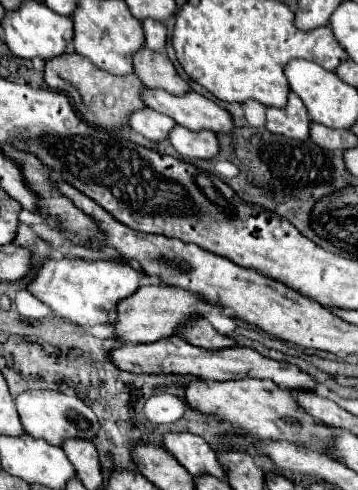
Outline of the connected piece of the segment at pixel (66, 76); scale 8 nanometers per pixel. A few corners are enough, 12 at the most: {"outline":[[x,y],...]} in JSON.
{"outline":[[76,52],[48,58],[44,82],[78,94],[86,122],[126,126],[144,106],[136,74],[108,74]]}

